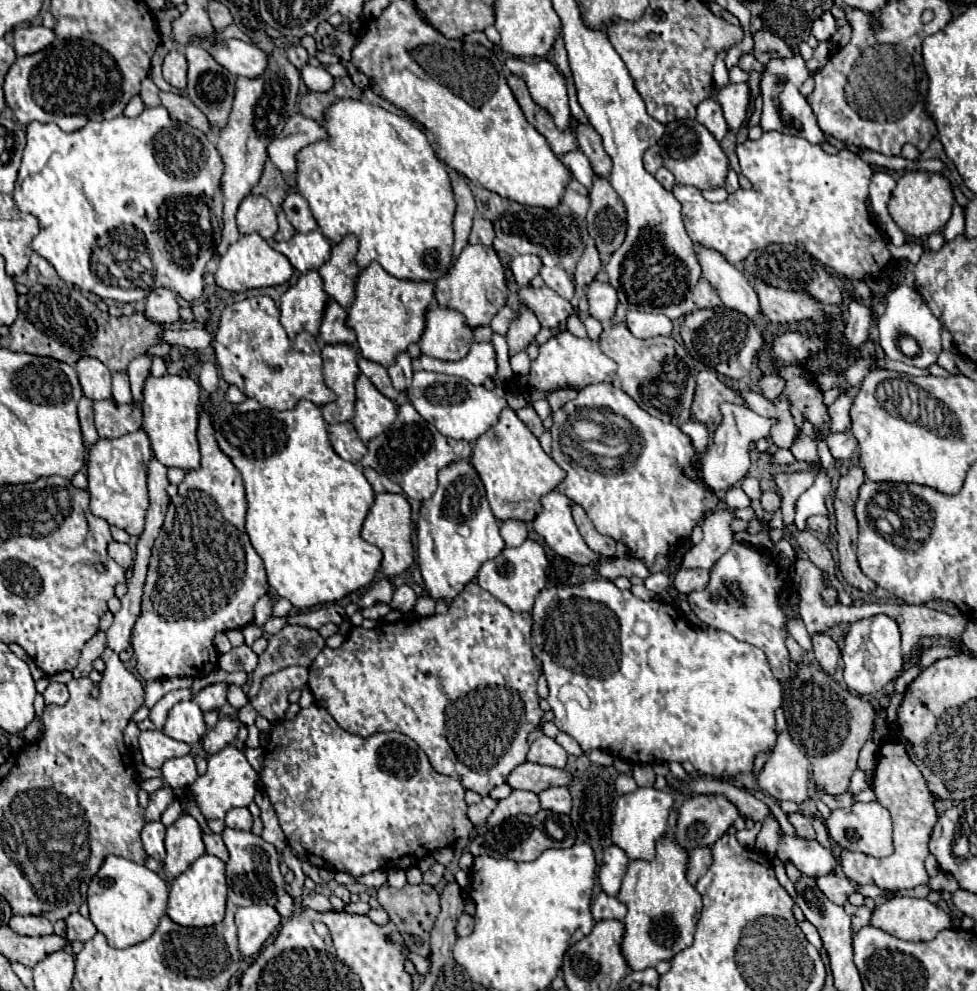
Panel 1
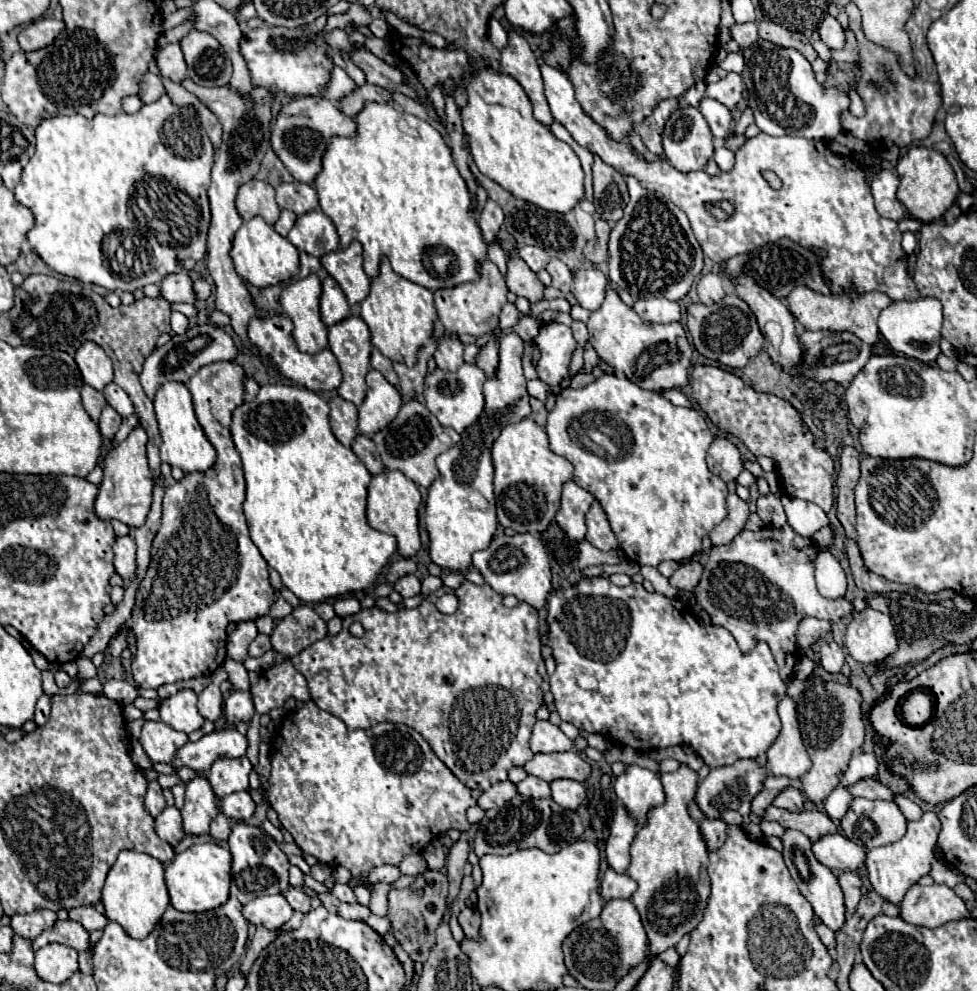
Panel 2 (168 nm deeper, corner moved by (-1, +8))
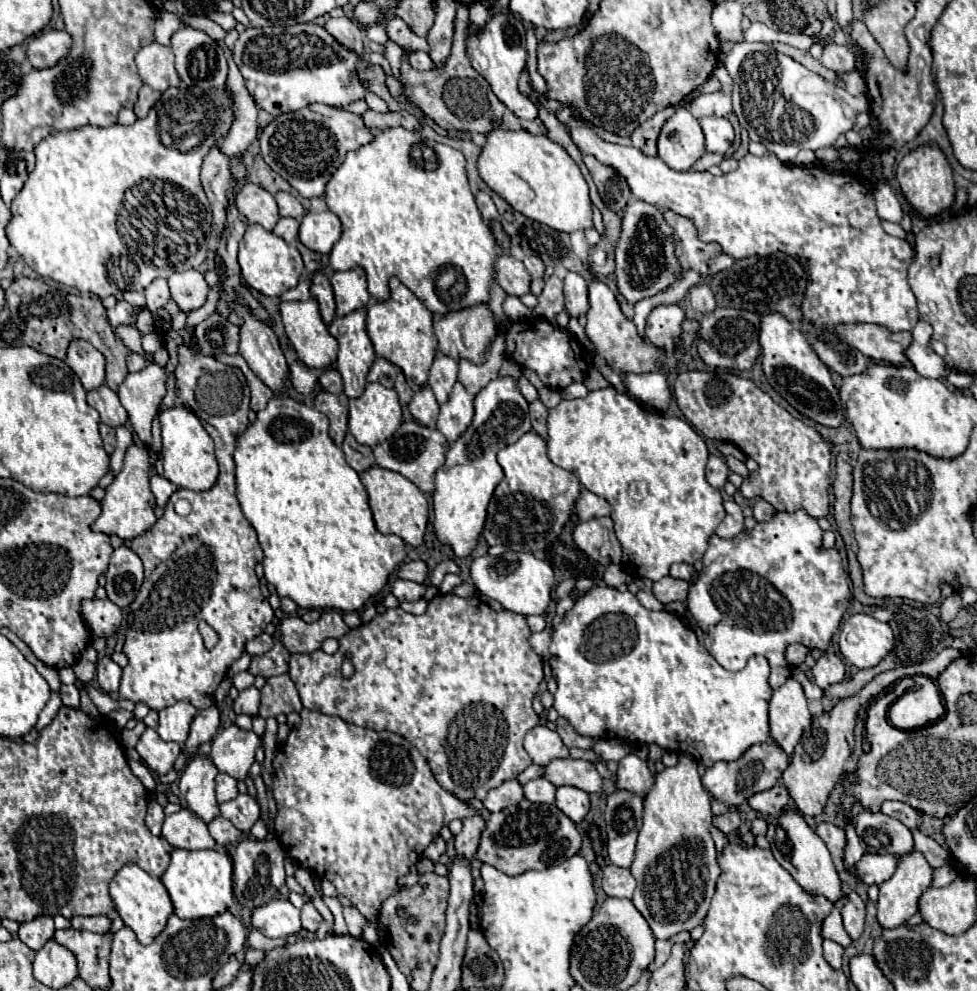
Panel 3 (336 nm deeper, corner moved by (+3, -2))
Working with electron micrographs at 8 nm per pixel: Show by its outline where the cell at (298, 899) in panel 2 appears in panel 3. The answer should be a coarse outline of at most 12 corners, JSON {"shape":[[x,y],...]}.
{"shape":[[313,903],[301,907],[301,923],[307,931],[317,931],[323,917]]}

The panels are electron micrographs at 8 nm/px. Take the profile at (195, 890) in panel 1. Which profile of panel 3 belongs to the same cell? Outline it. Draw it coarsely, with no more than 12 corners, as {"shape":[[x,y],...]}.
{"shape":[[173,849],[161,881],[179,919],[235,901],[229,855]]}

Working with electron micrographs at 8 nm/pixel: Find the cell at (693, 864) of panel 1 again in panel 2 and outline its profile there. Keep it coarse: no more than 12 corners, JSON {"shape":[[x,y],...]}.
{"shape":[[719,819],[701,823],[709,851],[717,851],[727,839],[727,823]]}

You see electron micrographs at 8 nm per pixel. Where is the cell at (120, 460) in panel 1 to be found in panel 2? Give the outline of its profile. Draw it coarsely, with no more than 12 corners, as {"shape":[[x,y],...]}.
{"shape":[[135,427],[103,463],[99,519],[141,527],[153,493],[147,433]]}

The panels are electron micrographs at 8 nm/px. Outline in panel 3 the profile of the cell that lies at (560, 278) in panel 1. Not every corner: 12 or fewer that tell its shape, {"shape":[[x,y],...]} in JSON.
{"shape":[[545,279],[535,315],[553,319],[565,309],[563,281]]}

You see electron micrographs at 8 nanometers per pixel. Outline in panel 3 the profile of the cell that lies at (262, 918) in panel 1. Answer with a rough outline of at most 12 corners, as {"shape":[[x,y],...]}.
{"shape":[[283,899],[253,911],[265,937],[301,931],[299,909]]}

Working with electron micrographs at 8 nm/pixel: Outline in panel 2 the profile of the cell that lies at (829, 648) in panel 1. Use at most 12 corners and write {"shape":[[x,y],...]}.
{"shape":[[835,641],[819,647],[819,663],[829,673],[839,673],[845,653]]}

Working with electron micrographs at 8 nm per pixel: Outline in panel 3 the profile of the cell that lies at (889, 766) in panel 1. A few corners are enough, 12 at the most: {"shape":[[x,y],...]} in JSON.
{"shape":[[919,849],[899,855],[879,885],[877,919],[899,927],[917,913],[933,869]]}

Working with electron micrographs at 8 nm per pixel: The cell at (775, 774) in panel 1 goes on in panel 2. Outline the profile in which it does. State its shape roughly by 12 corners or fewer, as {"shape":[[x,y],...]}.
{"shape":[[795,699],[777,705],[781,731],[765,753],[773,775],[797,779],[811,761]]}

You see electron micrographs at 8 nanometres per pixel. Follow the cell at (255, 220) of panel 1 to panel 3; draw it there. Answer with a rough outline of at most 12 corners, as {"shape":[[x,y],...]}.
{"shape":[[245,183],[235,197],[239,219],[273,231],[277,203],[259,185]]}

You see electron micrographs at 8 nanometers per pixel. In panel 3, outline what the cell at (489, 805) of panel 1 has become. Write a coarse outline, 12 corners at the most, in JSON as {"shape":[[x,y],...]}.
{"shape":[[517,781],[489,791],[483,805],[497,813],[523,799]]}

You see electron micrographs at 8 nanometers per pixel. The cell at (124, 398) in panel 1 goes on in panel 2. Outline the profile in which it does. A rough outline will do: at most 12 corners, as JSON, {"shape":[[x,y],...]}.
{"shape":[[115,383],[103,389],[109,405],[125,419],[133,415],[129,395]]}

